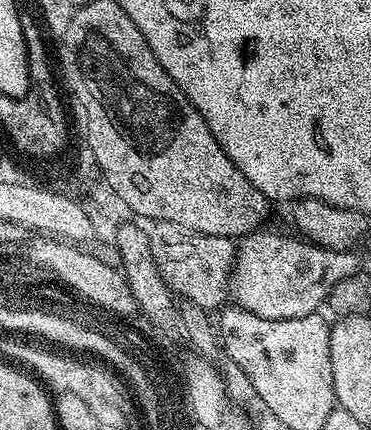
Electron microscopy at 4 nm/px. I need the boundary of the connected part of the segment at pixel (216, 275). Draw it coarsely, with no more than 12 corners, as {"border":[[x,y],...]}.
{"border":[[154,222],[156,268],[207,312],[227,301],[235,239]]}

